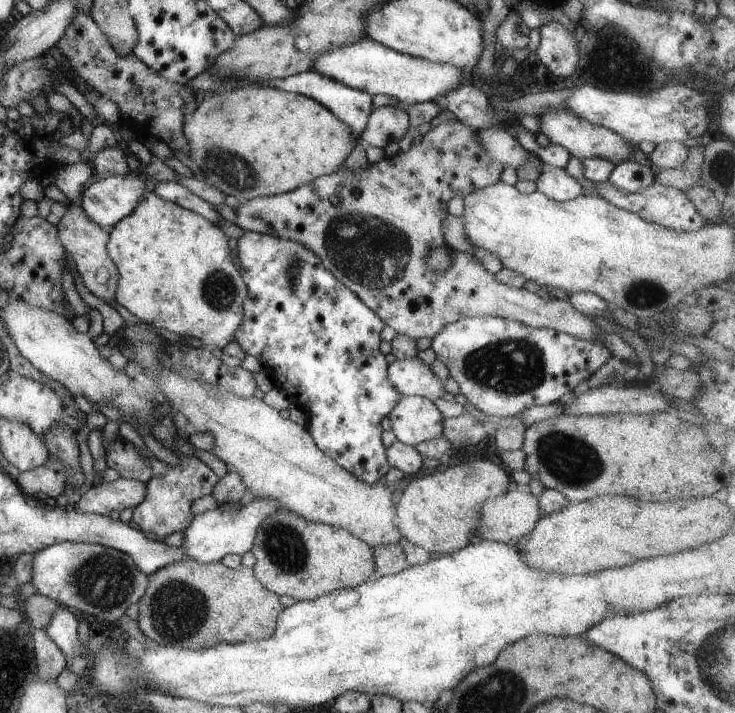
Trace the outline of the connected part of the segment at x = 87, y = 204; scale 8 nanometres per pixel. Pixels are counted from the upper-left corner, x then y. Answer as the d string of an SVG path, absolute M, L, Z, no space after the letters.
M141 170L137 171L135 176L132 172L127 172L125 175L94 179L85 188L80 206L91 221L110 230L119 220L126 218L139 202L142 202L145 194L151 189L151 182L152 180L147 178Z

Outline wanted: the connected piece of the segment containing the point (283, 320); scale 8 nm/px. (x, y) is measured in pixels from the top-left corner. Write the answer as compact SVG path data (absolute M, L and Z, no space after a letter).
M244 231L244 235L238 241L238 257L242 270L242 280L245 282L248 289L247 297L244 299L242 308L242 322L234 333L235 341L240 344L240 348L244 350L246 355L252 355L258 358L262 366L274 378L275 384L280 389L284 390L290 398L290 402L300 406L306 416L306 427L311 437L314 439L316 446L335 463L349 470L357 479L365 483L376 483L382 476L388 472L391 465L388 462L386 449L382 445L381 434L383 428L380 422L392 412L392 409L406 396L400 394L395 386L391 384L387 378L387 370L389 367L385 355L380 351L380 332L384 328L382 319L373 311L370 310L366 303L363 303L356 294L354 294L341 282L334 278L334 275L324 268L322 261L312 250L306 248L303 244L286 240L278 237L262 236L262 234L254 234L254 232Z

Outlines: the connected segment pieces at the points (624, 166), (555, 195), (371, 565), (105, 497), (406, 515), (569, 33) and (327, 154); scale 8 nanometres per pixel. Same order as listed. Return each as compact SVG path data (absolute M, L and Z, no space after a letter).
M632 160L622 161L610 173L609 181L620 190L637 193L643 191L656 180L654 171L653 167Z
M545 166L535 183L538 192L561 203L584 194L578 180L569 175L565 169Z
M292 512L270 515L259 527L251 551L257 560L253 571L258 582L270 592L286 594L296 601L313 601L334 590L361 585L376 576L373 548L361 538L332 525L306 520Z
M120 477L113 483L104 481L96 482L78 500L74 506L76 510L85 513L94 513L99 515L108 515L112 510L133 510L146 498L146 483L136 479L125 479Z
M490 460L464 462L460 466L439 468L412 480L395 504L395 520L402 536L414 546L438 554L452 554L475 541L479 507L486 499L506 494L510 477L504 466Z
M550 21L542 25L541 40L534 54L539 61L556 76L570 76L578 66L578 48L574 42L574 31L563 24Z
M246 84L242 88L234 89L233 91L218 92L207 97L202 104L195 108L195 111L191 115L186 115L183 131L191 146L191 159L204 171L207 181L211 185L216 185L227 195L234 196L241 203L256 197L271 197L286 194L296 190L298 187L311 183L315 178L334 173L343 166L350 152L358 144L357 138L351 133L351 128L319 102L299 94L289 93L288 91L284 92L272 87L262 87L256 84Z

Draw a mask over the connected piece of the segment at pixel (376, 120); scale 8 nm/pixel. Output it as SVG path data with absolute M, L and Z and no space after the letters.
M394 105L373 107L360 140L365 145L385 149L390 142L399 142L410 127L408 113Z

